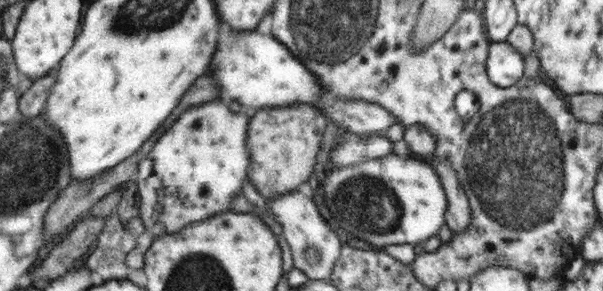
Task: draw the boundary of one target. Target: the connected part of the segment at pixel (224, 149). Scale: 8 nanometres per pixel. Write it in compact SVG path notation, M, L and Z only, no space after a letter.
M215 100L189 107L173 126L161 132L151 153L139 163L136 177L141 195L139 217L145 221L145 231L149 231L153 238L173 234L185 230L191 223L232 210L233 199L243 193L243 182L250 178L252 154L248 140L251 122L252 117L229 110L228 101Z

